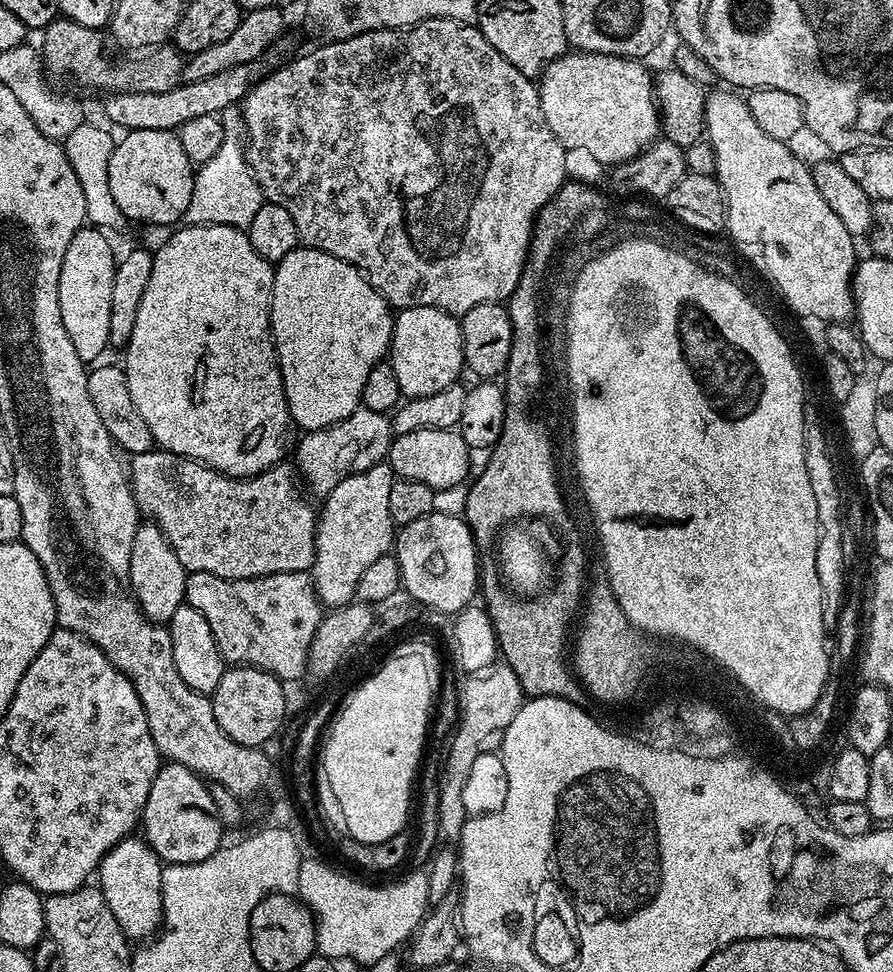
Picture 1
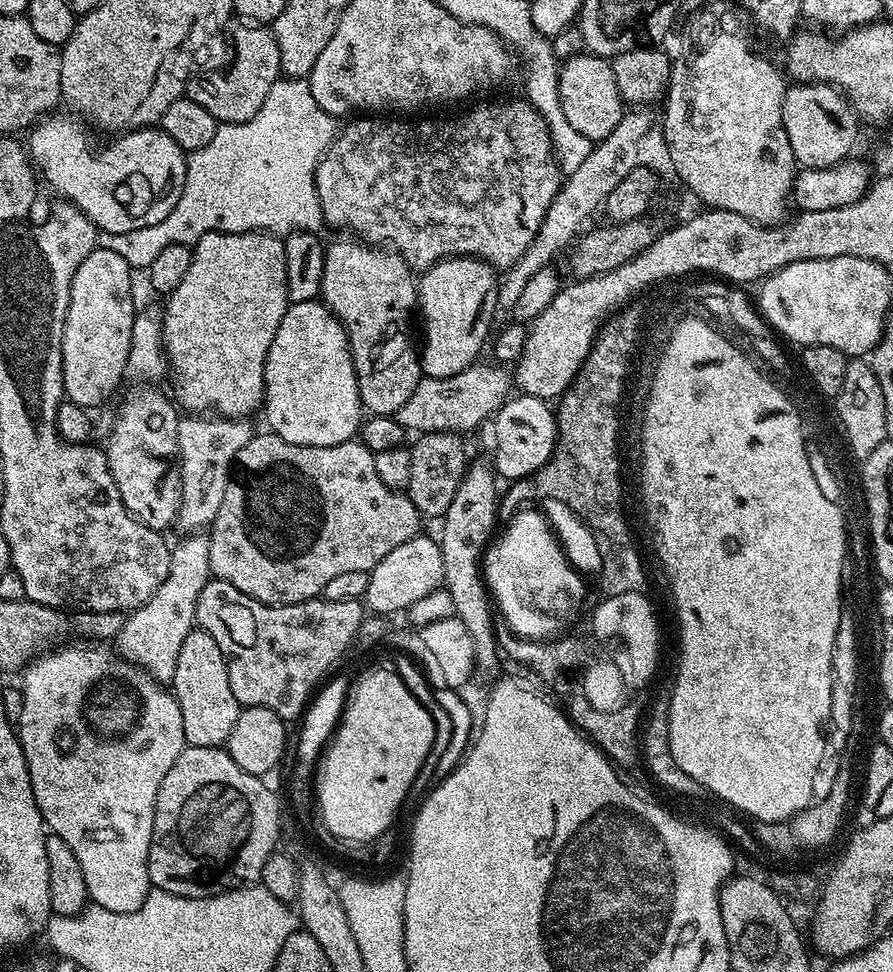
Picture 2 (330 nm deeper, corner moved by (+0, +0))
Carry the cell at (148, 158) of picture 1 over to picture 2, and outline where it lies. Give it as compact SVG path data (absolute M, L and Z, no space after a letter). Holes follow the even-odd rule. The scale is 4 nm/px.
M49 115L41 119L31 129L32 137L26 140L29 155L33 163L46 176L47 182L60 190L67 201L75 204L94 221L100 232L126 234L130 230L142 230L142 226L154 226L174 210L178 198L182 198L182 186L186 182L188 162L186 154L159 127L140 128L136 132L125 132L117 135L113 144L95 152L86 144L82 136L76 136L80 128L71 120L73 117Z

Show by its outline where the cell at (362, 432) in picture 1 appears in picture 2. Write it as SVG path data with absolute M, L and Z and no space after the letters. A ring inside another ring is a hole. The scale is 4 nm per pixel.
M484 363L471 364L465 372L446 378L424 376L418 382L418 386L414 386L414 394L410 394L410 398L406 398L406 403L395 412L396 421L412 434L465 434L464 432L470 431L471 428L478 427L484 419L487 421L495 417L496 411L509 399L514 388L514 380L507 367Z

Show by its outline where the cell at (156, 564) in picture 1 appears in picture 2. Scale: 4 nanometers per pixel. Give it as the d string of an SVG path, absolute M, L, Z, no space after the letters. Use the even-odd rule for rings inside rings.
M184 414L178 422L178 463L180 466L180 509L176 524L181 533L196 534L207 529L226 498L226 486L234 472L236 455L254 435L253 421L215 414Z

